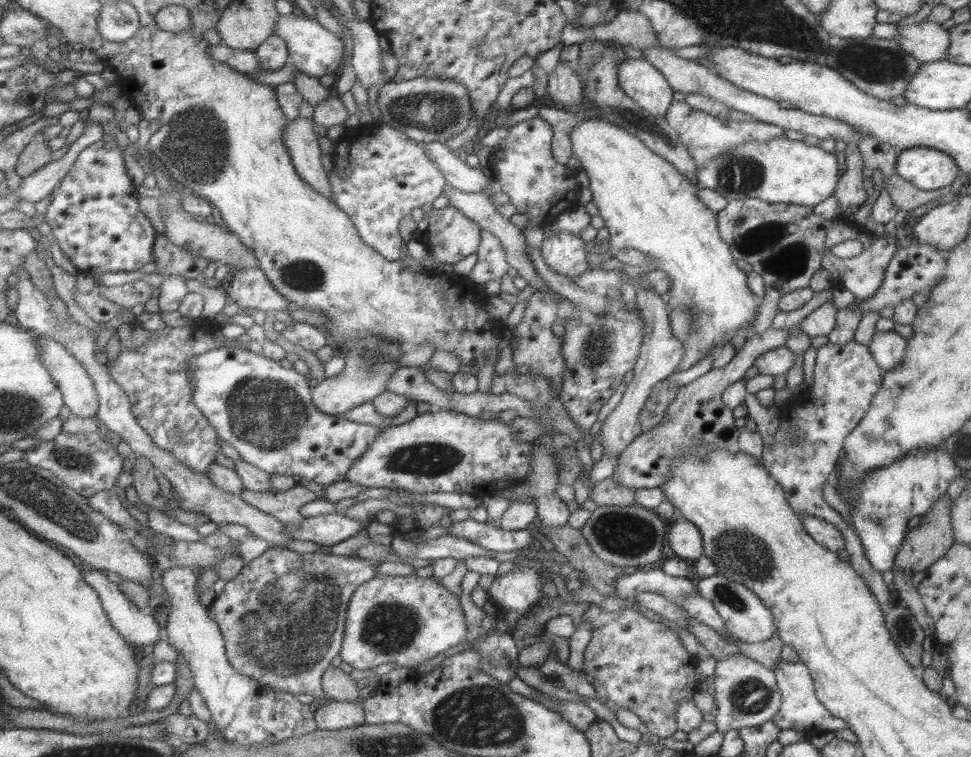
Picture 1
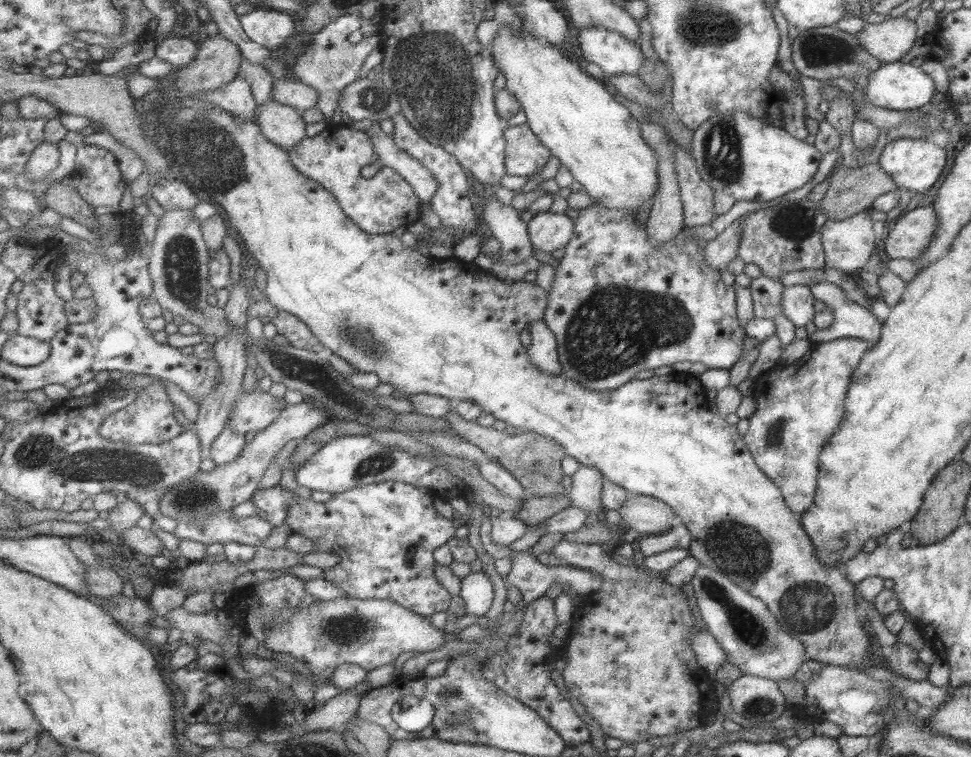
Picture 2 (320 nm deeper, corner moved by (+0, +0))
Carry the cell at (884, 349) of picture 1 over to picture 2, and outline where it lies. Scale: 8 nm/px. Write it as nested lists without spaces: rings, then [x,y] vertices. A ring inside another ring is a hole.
[[[820,280],[809,283],[808,287],[814,300],[824,302],[826,308],[832,312],[831,324],[827,328],[815,330],[808,337],[811,343],[817,344],[841,338],[857,338],[857,340],[863,340],[870,344],[877,343],[882,324],[864,306],[850,301],[836,284]]]

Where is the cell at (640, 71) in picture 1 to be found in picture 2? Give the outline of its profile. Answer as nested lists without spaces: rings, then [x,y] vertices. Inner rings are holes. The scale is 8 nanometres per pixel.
[[[605,27],[578,28],[576,39],[583,60],[599,66],[604,78],[620,74],[636,75],[645,59],[637,44]]]

